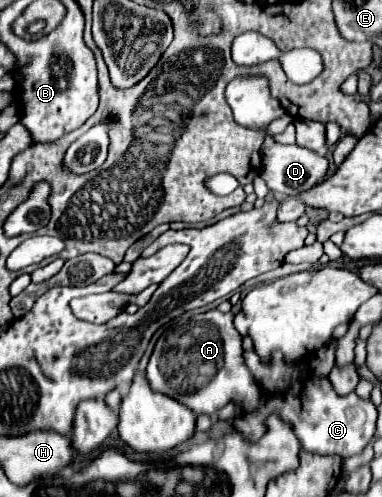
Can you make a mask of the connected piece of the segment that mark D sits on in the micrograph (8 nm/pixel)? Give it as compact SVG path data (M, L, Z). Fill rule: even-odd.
M266 136L264 144L262 144L260 176L272 192L278 192L278 194L284 194L284 196L298 196L298 194L314 188L326 176L326 172L328 172L328 160L324 156L310 152L310 150L296 146L296 144L292 144L292 146L278 144L276 140Z

